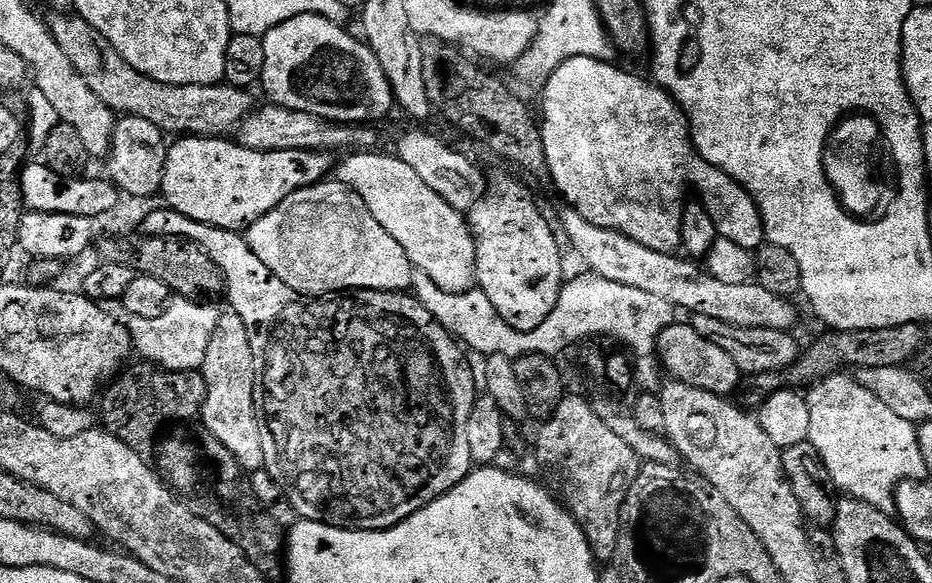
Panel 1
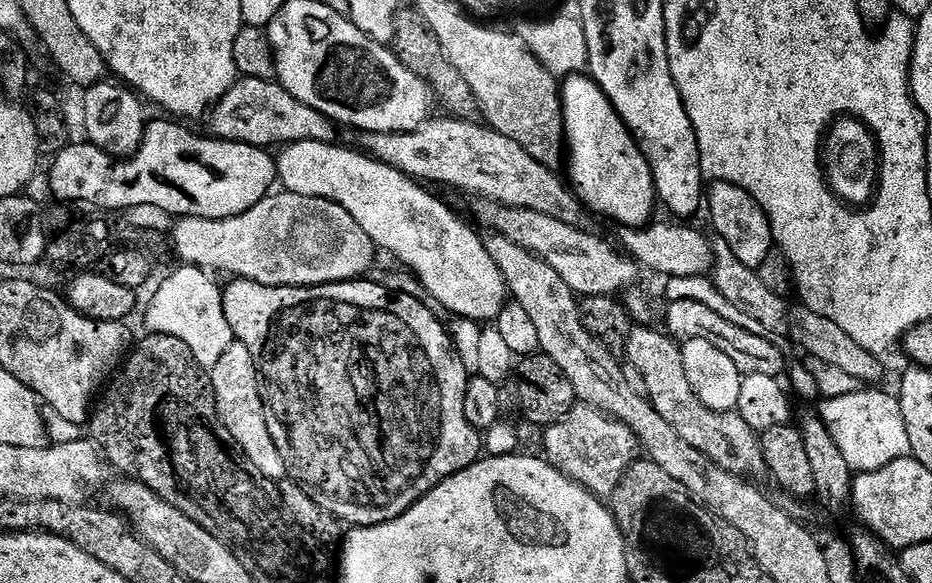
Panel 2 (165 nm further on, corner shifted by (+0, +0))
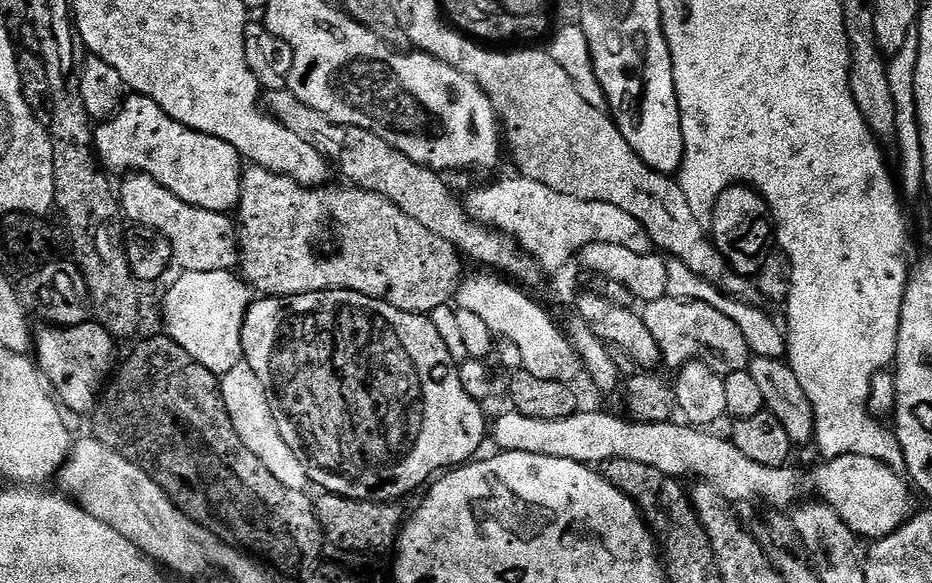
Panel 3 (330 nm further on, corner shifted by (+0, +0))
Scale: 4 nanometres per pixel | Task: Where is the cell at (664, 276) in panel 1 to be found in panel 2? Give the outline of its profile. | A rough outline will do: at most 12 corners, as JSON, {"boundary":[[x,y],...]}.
{"boundary":[[472,118],[360,132],[417,182],[453,184],[575,228],[586,209],[553,169]]}

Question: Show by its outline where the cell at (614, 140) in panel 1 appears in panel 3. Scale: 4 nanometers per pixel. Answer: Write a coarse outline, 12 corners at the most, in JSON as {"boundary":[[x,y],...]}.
{"boundary":[[759,191],[716,199],[710,239],[733,272],[755,277],[774,225]]}

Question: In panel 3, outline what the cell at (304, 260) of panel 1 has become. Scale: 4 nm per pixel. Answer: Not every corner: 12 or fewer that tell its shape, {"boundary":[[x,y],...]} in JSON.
{"boundary":[[154,178],[118,188],[133,225],[167,238],[185,272],[231,269],[234,224]]}

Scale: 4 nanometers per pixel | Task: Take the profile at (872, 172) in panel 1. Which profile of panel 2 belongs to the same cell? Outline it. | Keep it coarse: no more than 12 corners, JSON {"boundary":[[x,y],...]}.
{"boundary":[[858,114],[828,116],[820,184],[863,217],[880,179],[879,135]]}

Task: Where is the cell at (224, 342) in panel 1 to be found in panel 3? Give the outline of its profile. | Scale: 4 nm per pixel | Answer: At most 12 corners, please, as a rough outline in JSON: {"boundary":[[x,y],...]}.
{"boundary":[[247,362],[220,393],[246,450],[290,490],[310,484]]}

